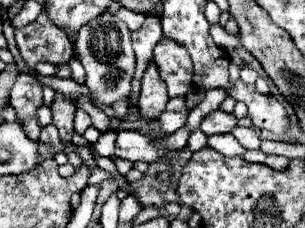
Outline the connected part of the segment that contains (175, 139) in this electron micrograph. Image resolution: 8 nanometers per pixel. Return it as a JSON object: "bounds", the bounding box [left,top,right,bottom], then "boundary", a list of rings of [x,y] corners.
{"bounds":[115,126,189,162],"boundary":[[[183,126],[181,130],[177,130],[171,136],[165,136],[157,142],[151,142],[149,138],[145,138],[141,132],[135,130],[123,130],[123,128],[115,128],[117,138],[115,138],[115,156],[117,158],[125,158],[129,162],[159,162],[163,158],[171,158],[173,152],[181,152],[187,146],[189,140],[189,132]]]}

